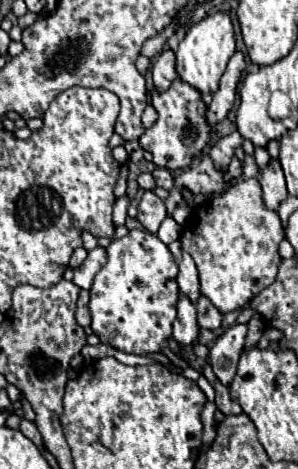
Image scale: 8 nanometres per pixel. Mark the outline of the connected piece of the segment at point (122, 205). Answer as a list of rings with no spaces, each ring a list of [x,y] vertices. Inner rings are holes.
[[[125,194],[125,196],[121,196],[121,198],[115,202],[115,206],[113,206],[113,222],[115,222],[115,226],[125,224],[129,202],[131,202],[131,200],[129,200],[129,196],[127,196],[127,194]]]

